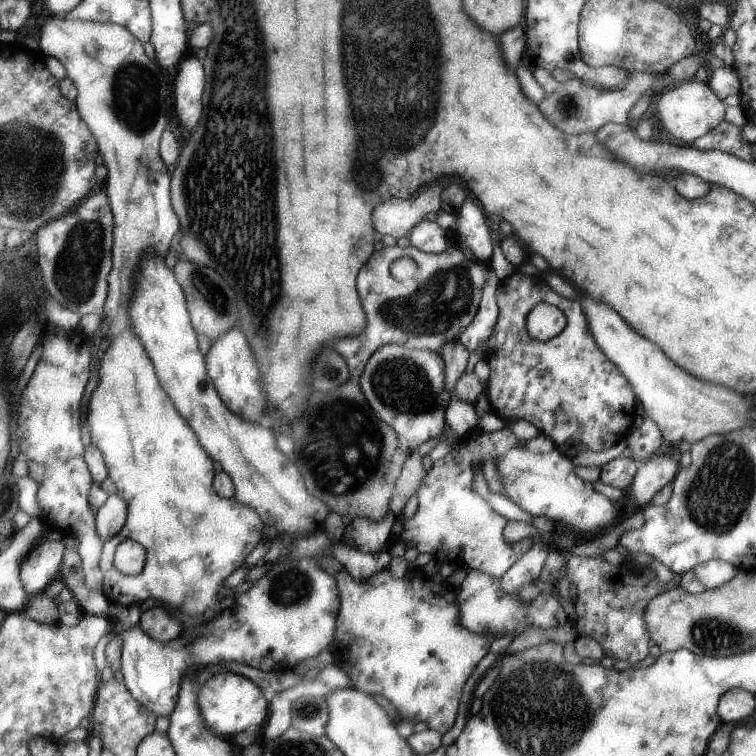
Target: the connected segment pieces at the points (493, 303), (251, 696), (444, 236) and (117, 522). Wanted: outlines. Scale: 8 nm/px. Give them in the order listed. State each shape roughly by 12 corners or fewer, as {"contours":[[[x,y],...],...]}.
{"contours":[[[489,266],[480,310],[459,341],[478,350],[493,336],[499,317],[500,280]],[[221,670],[197,692],[206,724],[231,738],[268,716],[248,678]],[[421,221],[408,238],[425,253],[440,254],[452,243],[435,221]],[[111,495],[98,509],[97,531],[102,542],[126,524],[127,506]]]}

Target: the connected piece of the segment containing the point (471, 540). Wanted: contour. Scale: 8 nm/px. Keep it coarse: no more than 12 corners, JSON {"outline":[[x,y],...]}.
{"outline":[[477,426],[422,479],[400,540],[500,578],[520,557],[473,487],[484,460],[547,453],[540,433]]}

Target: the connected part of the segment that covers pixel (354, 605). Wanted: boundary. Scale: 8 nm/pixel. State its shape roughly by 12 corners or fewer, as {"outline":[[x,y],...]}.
{"outline":[[422,569],[336,574],[354,688],[442,736],[492,636]]}

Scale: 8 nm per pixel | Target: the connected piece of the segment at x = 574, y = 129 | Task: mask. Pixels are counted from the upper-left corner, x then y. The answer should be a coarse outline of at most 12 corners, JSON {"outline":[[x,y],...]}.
{"outline":[[533,67],[542,112],[572,135],[626,123],[667,73],[629,72],[626,88]]}

